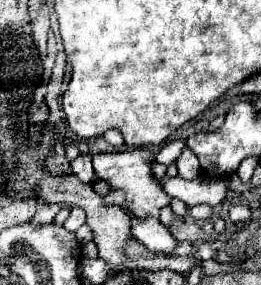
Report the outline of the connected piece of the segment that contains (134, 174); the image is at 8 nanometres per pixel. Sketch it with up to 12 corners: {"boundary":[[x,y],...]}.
{"boundary":[[142,148],[94,154],[94,170],[126,192],[124,210],[158,218],[170,196]]}

